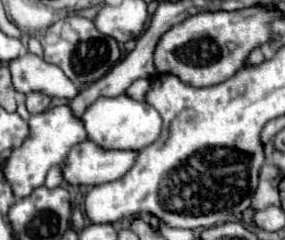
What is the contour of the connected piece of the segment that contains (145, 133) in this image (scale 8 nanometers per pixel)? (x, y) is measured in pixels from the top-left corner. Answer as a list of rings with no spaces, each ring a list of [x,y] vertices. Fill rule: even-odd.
[[[126,93],[118,97],[100,97],[96,99],[82,115],[88,139],[100,143],[102,147],[120,147],[120,149],[142,149],[152,145],[162,131],[160,113],[146,101],[136,101]]]

